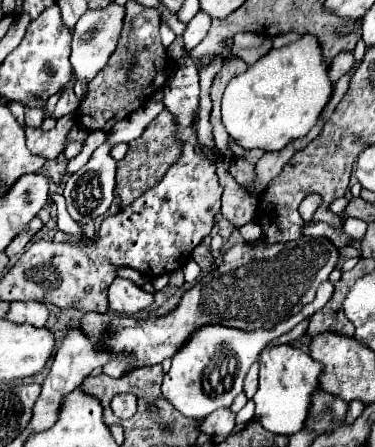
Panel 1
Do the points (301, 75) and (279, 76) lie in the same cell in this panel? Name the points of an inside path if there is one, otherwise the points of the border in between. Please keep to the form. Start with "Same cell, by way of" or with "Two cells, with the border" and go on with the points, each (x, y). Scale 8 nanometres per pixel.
Same cell, by way of (291, 72)

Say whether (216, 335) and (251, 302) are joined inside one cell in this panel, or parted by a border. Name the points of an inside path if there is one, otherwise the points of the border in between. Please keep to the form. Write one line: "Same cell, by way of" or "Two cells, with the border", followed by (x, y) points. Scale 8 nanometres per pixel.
Two cells, with the border (171, 358), (189, 341), (192, 334), (202, 326), (222, 325), (245, 331), (273, 330), (276, 326), (299, 313), (306, 305)

